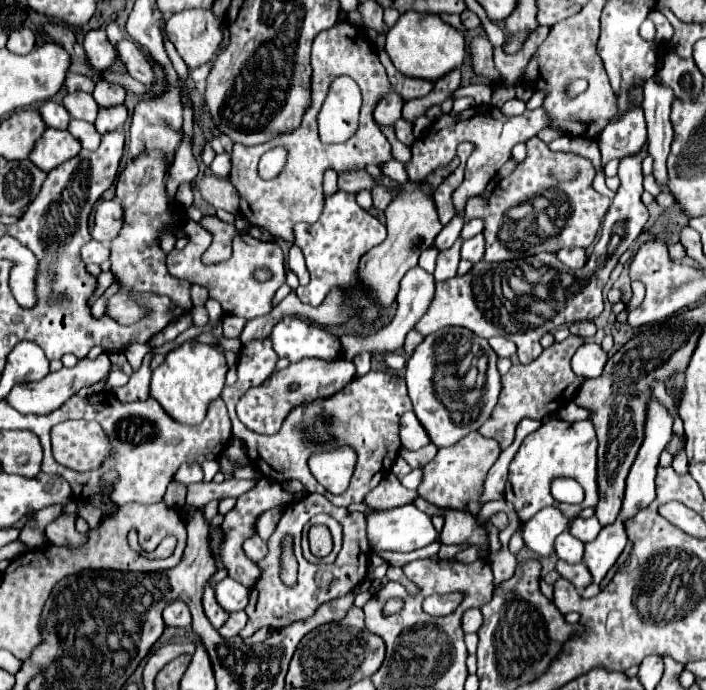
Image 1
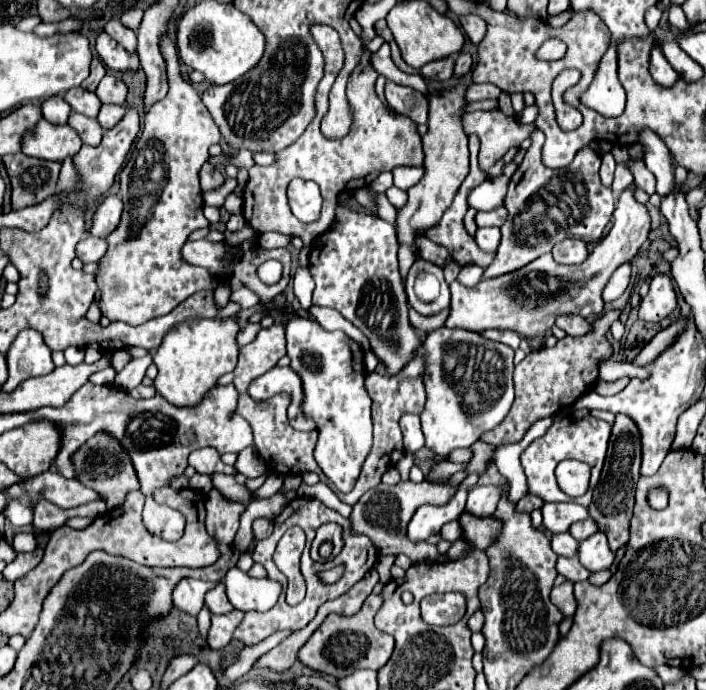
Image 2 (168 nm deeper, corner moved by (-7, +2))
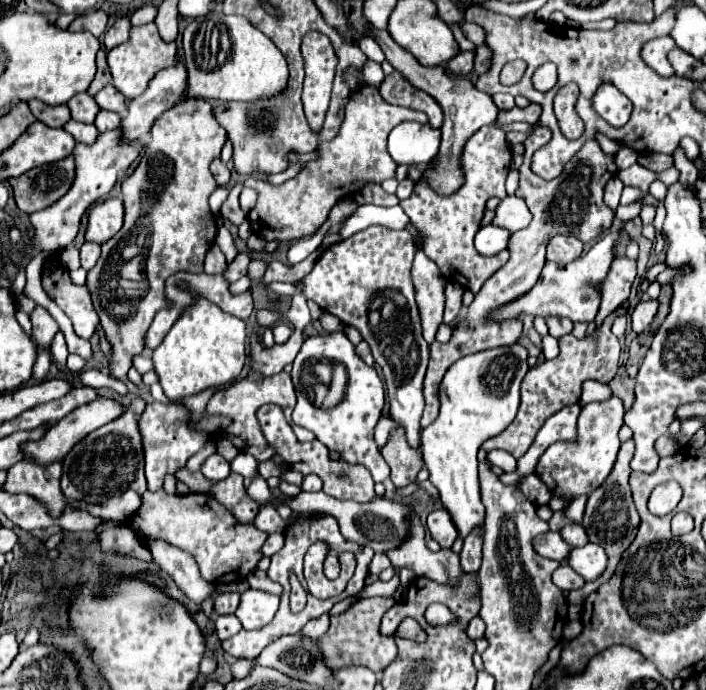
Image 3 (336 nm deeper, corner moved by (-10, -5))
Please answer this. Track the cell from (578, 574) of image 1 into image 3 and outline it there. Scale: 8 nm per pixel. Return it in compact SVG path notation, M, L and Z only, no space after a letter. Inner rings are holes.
M560 563L560 567L554 571L552 575L554 583L562 589L562 591L572 591L572 589L580 589L584 587L584 577L580 577L568 563Z

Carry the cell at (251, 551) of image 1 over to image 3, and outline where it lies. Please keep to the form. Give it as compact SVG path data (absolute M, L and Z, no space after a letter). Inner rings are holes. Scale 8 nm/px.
M260 507L256 519L254 519L254 525L264 531L264 533L276 533L276 531L282 531L286 527L286 521L278 515L278 511L274 507Z

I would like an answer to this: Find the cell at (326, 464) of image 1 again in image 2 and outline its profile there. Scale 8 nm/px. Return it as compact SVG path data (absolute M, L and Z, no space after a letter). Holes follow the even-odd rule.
M295 316L287 322L287 356L293 360L293 370L299 374L303 382L303 404L301 412L311 416L317 426L317 448L315 460L321 466L323 474L337 486L341 492L351 492L357 476L361 472L361 464L365 462L367 454L373 446L371 436L371 398L365 388L365 366L363 366L363 350L357 342L353 342L343 332L327 332L315 320L307 320Z

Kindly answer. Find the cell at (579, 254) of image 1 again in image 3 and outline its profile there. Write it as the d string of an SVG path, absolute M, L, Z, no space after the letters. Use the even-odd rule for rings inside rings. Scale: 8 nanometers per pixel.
M556 235L550 243L548 243L548 261L558 263L560 267L576 261L582 255L584 245L580 243L580 239L572 237L572 235Z

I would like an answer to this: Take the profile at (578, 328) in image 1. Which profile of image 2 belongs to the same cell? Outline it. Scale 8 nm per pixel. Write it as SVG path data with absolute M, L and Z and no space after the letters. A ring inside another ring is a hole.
M569 314L569 316L561 316L555 320L555 324L565 330L567 334L585 334L589 332L589 320L577 316L577 314Z

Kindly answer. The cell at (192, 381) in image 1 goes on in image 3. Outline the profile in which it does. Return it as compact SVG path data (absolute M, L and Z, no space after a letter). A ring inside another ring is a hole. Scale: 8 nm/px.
M200 299L174 323L164 341L152 351L160 385L172 403L196 395L212 385L226 385L240 377L246 363L246 323Z

